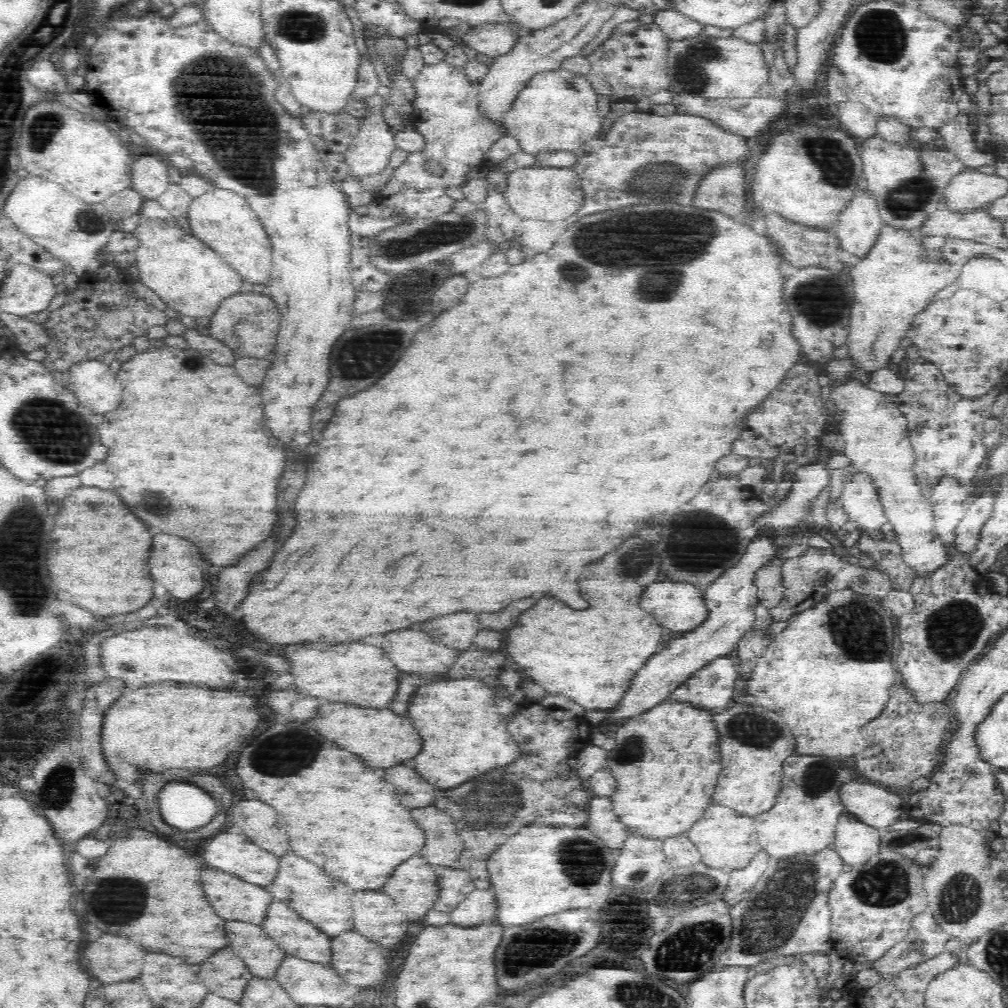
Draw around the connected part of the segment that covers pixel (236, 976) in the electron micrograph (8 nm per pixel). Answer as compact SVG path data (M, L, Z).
M228 946L216 950L204 962L200 962L198 972L206 974L206 984L212 984L208 990L230 1000L238 1000L238 992L244 988L246 980L252 978L242 960L238 960Z

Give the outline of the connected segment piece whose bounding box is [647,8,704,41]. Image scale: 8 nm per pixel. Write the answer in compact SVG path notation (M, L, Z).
M670 8L654 11L647 18L658 25L661 32L670 41L679 41L702 34L704 29L704 25L694 22Z

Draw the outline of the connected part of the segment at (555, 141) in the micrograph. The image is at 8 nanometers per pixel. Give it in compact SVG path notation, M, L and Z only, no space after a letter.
M536 73L532 80L528 80L526 88L518 92L518 98L512 102L510 110L503 114L504 126L508 134L520 142L521 150L528 154L533 155L540 151L580 153L580 144L585 146L586 140L592 140L602 128L604 117L598 114L594 92L586 79L580 79L572 88L562 88L562 92L550 92L552 96L548 96L546 74Z

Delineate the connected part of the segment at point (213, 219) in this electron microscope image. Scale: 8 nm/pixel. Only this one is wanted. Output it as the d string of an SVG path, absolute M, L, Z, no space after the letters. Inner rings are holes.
M207 184L203 192L206 194L198 194L200 198L194 194L194 200L186 212L188 225L192 228L190 233L208 248L218 252L220 258L232 266L246 282L262 284L270 272L271 244L246 197L233 189L222 190L216 184Z

